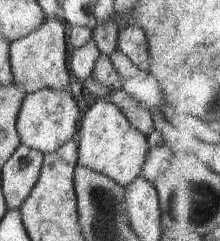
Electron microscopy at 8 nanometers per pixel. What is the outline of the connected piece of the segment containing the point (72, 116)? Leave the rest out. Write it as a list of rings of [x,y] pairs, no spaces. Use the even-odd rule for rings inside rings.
[[[38,90],[28,94],[22,102],[22,108],[16,120],[16,130],[20,145],[40,152],[43,156],[56,152],[62,144],[72,141],[78,126],[78,104],[70,92],[56,90]]]

